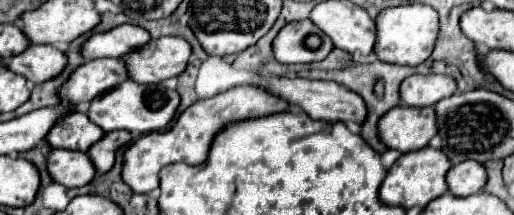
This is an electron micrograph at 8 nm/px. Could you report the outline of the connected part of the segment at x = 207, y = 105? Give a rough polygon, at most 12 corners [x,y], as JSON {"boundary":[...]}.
{"boundary":[[234,86],[198,100],[170,130],[126,148],[122,180],[158,188],[166,164],[202,164],[228,122],[288,110],[282,98]]}

